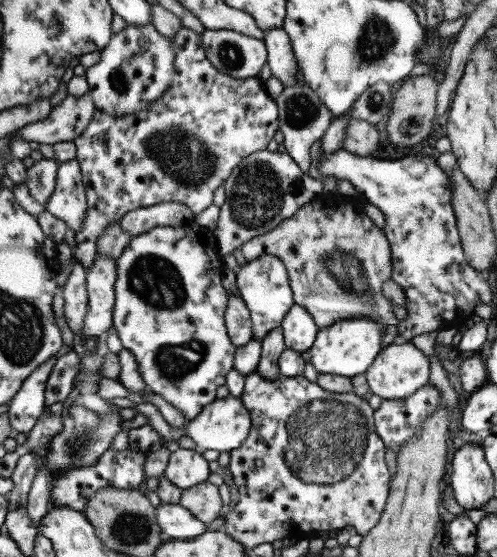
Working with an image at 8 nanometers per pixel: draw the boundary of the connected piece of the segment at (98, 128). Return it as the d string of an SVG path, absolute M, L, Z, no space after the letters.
M181 28L172 38L175 52L171 83L167 91L148 109L124 117L116 117L97 109L89 128L75 140L77 161L80 162L88 193L88 216L84 227L75 235L77 244L74 261L89 270L102 255L98 240L112 222L120 222L128 212L177 202L198 214L212 204L217 188L222 187L233 168L248 155L266 150L278 129L276 102L267 95L264 84L255 77L238 79L217 69L204 52L200 33Z

